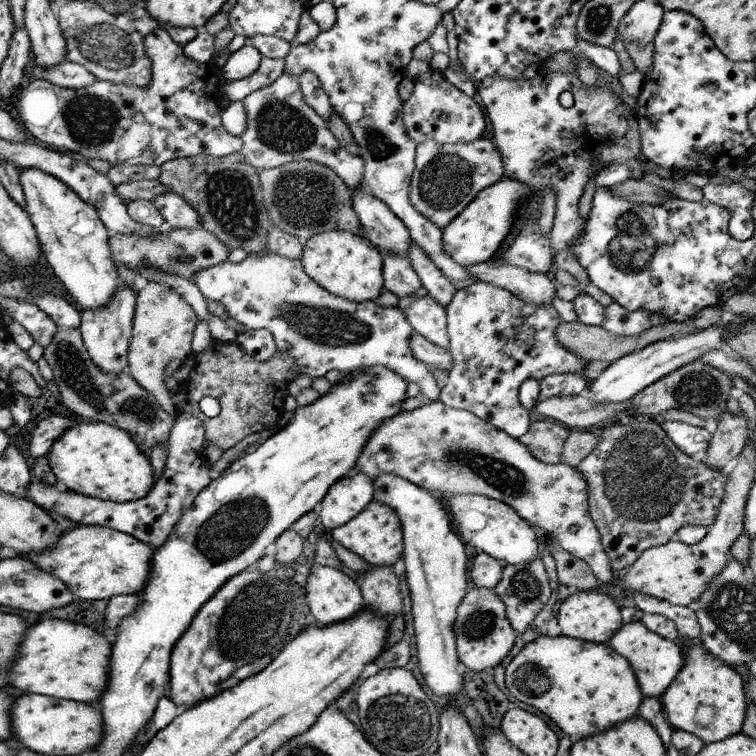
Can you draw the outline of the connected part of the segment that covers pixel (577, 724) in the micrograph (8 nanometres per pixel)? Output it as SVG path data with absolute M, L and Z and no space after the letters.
M544 634L526 643L506 667L506 686L514 698L546 714L573 741L594 736L620 721L634 718L644 698L631 664L608 643L593 643L566 635L550 637Z

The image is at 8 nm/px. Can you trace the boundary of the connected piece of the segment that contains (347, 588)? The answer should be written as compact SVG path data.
M314 565L311 568L305 584L305 597L308 608L320 627L351 619L366 608L356 581L340 569L331 566Z

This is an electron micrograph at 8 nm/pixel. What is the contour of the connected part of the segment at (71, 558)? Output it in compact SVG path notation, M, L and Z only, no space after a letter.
M78 525L63 532L53 549L26 558L63 580L77 600L110 600L113 596L136 594L144 590L150 578L153 556L154 551L149 544L125 532L108 527Z

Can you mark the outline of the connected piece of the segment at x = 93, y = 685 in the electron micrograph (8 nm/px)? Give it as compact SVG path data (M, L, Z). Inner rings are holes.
M42 620L29 626L19 655L11 668L12 686L25 693L48 695L69 701L98 702L108 686L112 644L92 628L64 620Z

